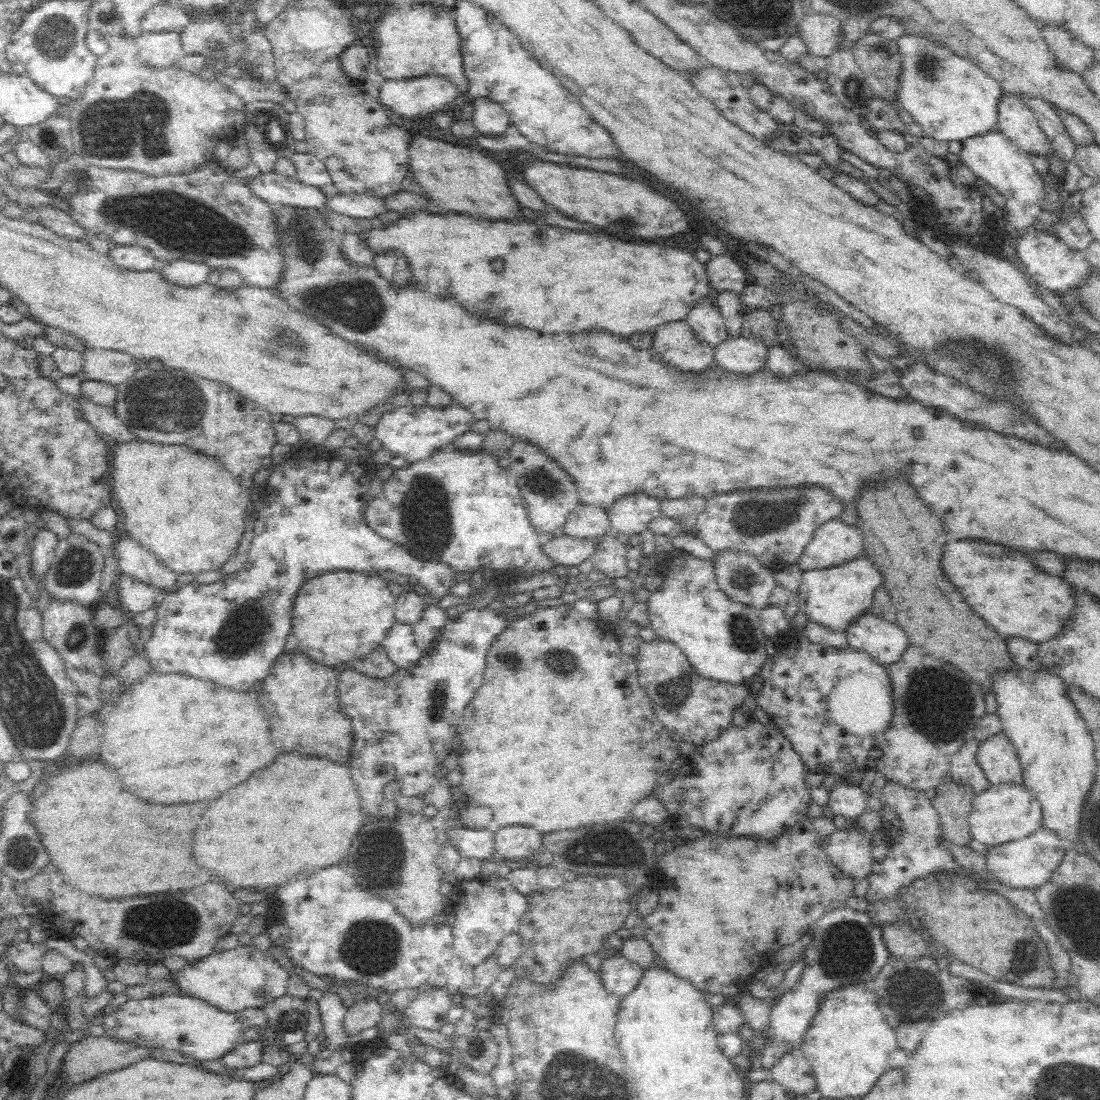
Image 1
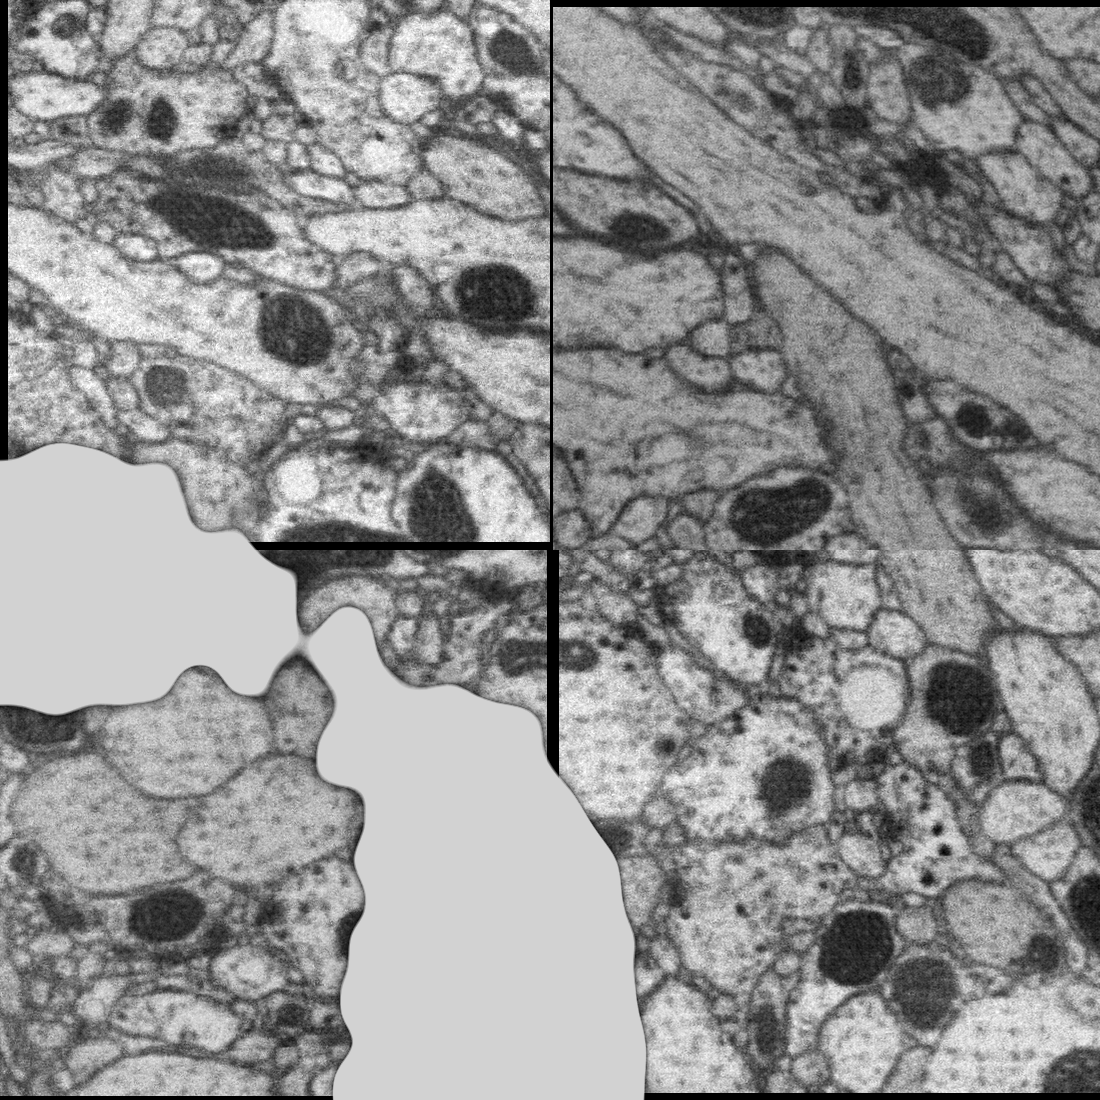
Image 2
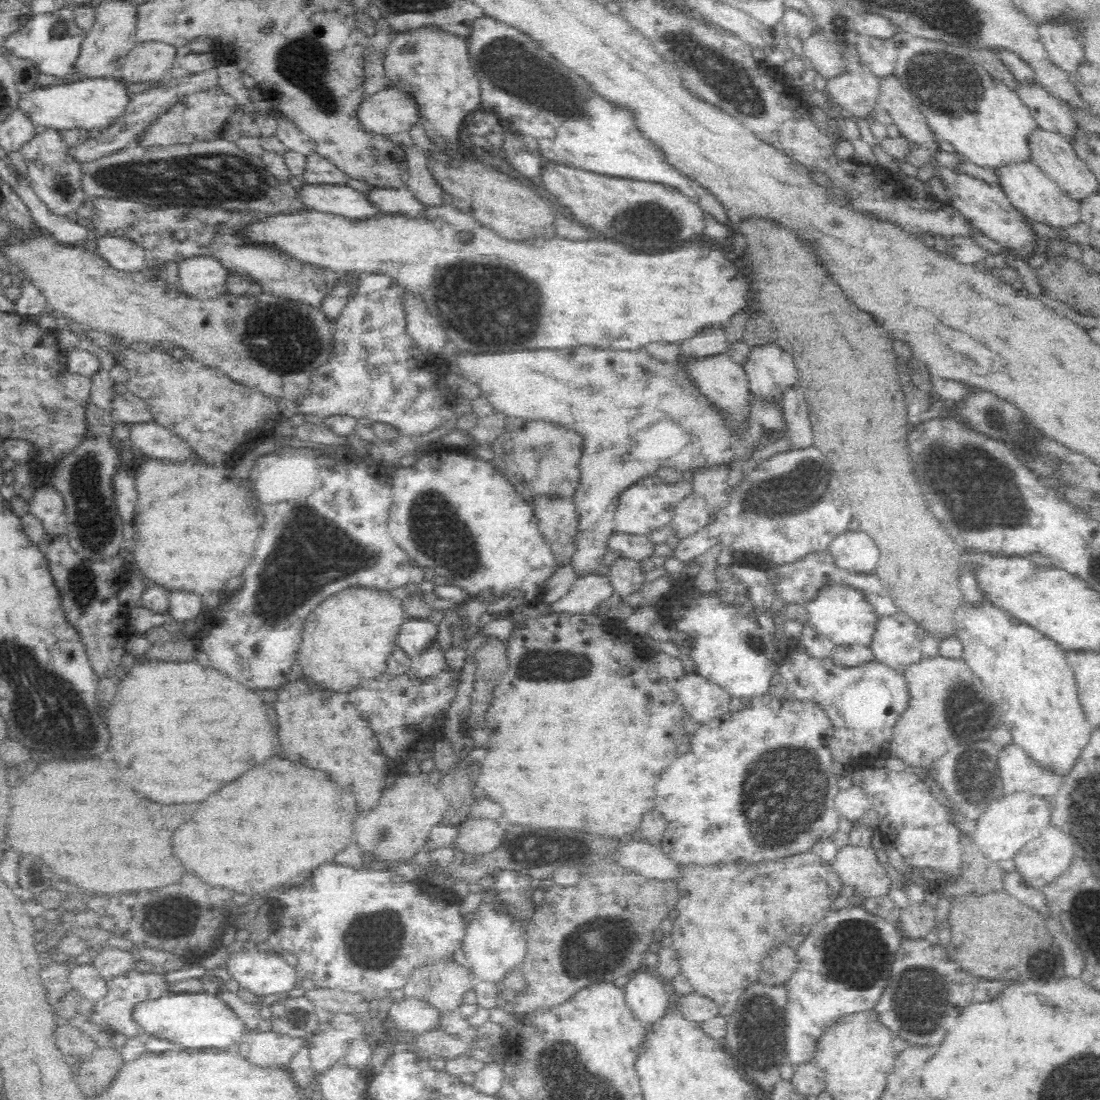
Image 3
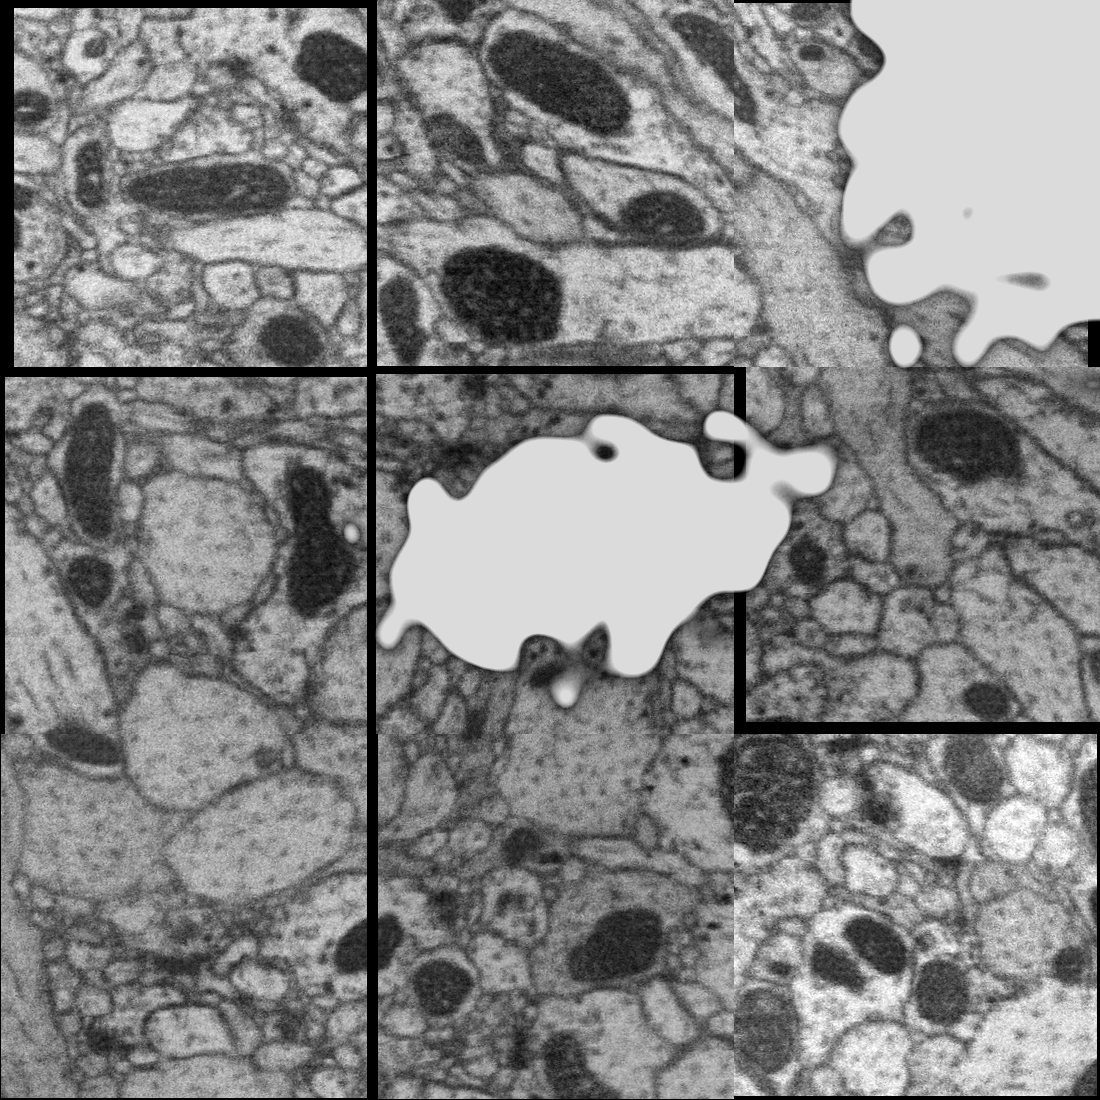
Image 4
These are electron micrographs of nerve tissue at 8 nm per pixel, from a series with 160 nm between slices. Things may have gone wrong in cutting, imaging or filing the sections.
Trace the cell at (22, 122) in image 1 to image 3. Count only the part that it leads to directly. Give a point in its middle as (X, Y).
(95, 104)

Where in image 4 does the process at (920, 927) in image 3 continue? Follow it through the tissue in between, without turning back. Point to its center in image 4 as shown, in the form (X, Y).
(936, 900)

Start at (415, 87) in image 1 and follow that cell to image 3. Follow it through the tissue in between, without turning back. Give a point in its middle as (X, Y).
(390, 111)

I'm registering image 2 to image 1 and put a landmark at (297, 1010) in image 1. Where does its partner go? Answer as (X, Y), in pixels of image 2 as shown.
(294, 1006)

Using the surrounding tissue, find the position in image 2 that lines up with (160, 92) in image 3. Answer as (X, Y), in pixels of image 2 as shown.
(168, 83)

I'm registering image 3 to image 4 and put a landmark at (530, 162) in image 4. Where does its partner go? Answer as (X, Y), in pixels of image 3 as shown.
(524, 172)

